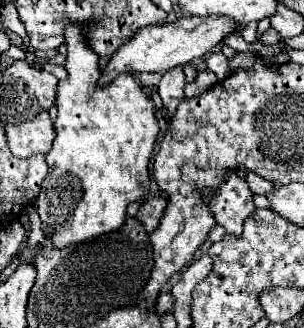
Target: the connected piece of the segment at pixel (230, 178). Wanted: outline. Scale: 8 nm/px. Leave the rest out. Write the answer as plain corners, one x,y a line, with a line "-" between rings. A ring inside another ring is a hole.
229,171
221,185
221,191
213,193
203,189
203,193
209,197
209,205
213,207
219,225
223,225
227,233
241,237
245,219
255,211
253,191
249,189
247,181
237,177
235,171

